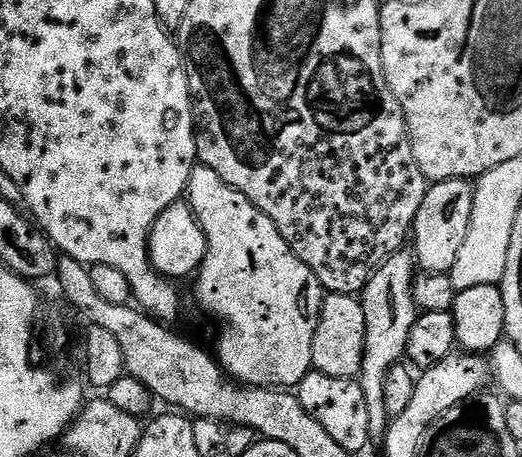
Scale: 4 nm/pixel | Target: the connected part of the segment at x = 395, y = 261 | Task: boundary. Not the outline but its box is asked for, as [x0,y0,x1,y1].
[360,253,420,441]

